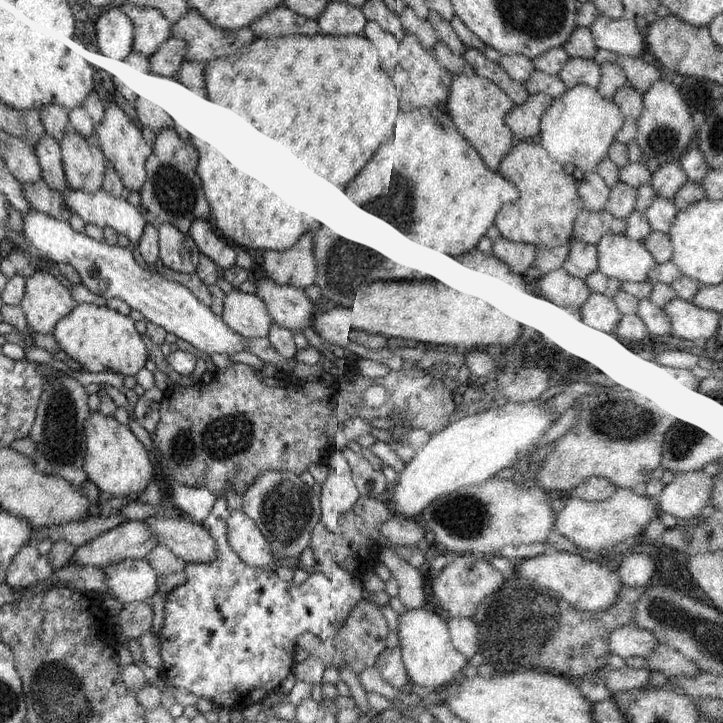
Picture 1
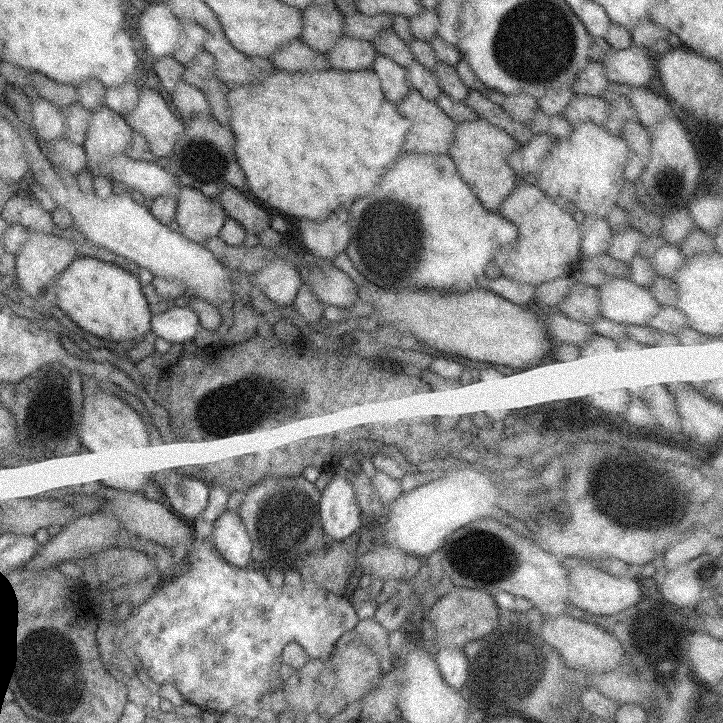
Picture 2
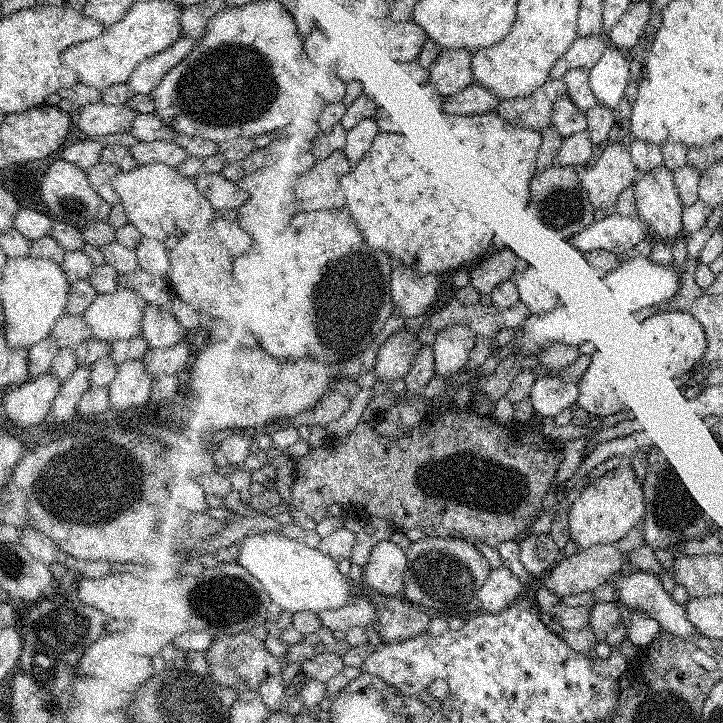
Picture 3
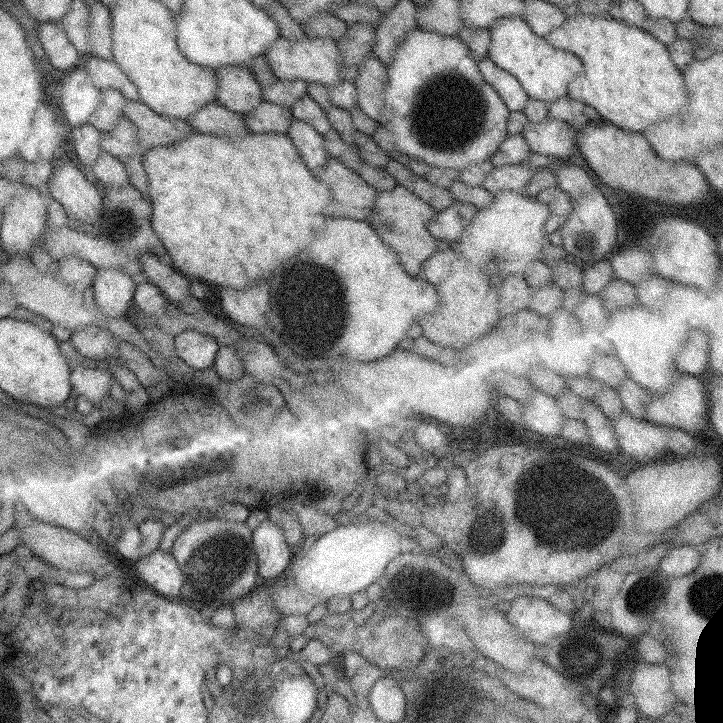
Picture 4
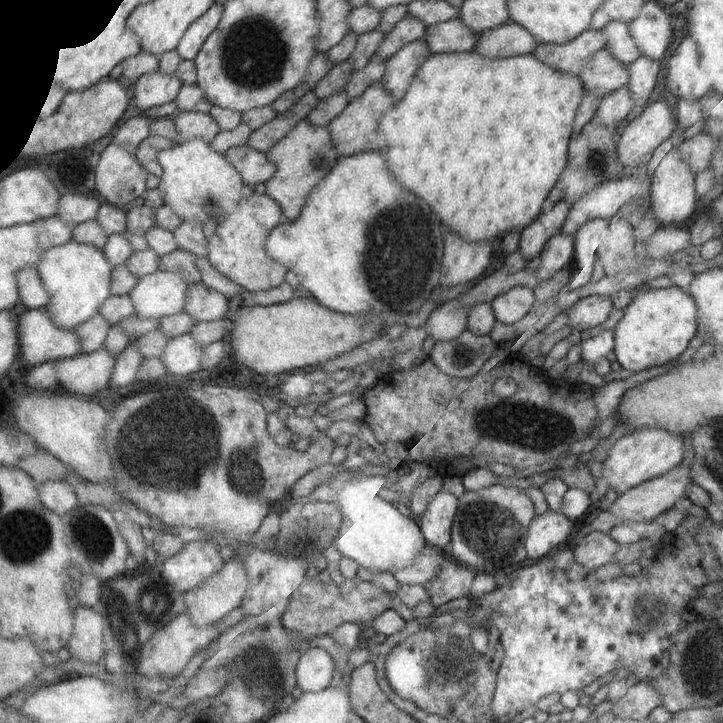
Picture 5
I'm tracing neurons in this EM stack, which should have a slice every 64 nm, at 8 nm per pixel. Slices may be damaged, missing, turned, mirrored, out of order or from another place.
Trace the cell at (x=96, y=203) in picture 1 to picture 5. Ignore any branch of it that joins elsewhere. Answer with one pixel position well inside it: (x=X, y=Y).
(x=604, y=201)

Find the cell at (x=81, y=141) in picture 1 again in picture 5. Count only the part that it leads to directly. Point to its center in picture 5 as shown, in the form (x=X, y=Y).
(x=671, y=201)

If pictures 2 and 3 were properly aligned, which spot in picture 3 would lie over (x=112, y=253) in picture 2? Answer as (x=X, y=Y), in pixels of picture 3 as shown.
(x=654, y=307)

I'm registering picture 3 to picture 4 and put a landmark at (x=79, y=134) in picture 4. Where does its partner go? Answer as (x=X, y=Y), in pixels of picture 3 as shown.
(x=604, y=116)

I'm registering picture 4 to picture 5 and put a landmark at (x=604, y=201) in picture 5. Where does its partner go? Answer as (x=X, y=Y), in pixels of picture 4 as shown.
(x=108, y=255)

